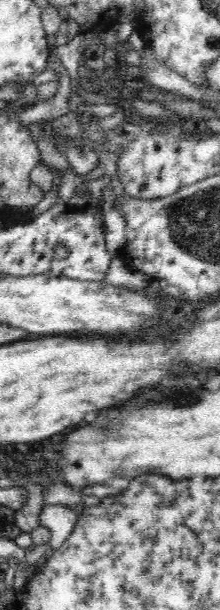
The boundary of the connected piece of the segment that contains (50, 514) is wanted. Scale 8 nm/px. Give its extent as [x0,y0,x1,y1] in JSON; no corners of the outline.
[40,504,77,551]

